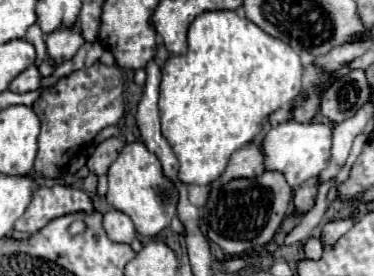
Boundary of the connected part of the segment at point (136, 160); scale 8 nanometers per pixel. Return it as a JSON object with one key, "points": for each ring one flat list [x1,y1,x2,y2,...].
{"points":[[131,142,125,144,117,160,109,166,109,190,105,198,115,210,125,212,133,220,139,234,157,236,163,228,169,226,171,218,175,216,177,188,171,180,163,176,157,156,149,152,143,142]]}

